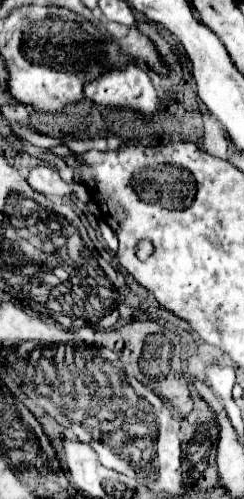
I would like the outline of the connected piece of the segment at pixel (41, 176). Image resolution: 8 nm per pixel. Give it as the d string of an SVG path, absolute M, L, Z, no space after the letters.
M35 166L25 172L29 186L45 196L69 196L71 186L49 166Z

